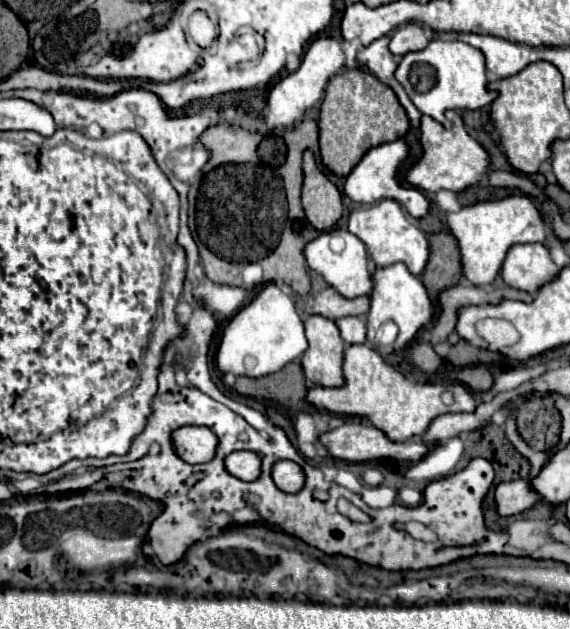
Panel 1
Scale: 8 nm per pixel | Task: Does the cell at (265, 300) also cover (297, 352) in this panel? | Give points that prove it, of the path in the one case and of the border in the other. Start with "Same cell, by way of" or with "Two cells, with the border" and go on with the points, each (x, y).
Same cell, by way of (289, 324)

